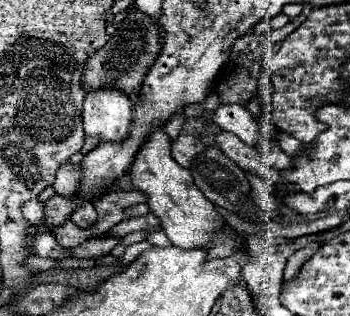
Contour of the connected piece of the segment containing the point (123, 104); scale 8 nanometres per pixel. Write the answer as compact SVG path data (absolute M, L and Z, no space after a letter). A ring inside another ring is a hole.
M99 88L85 96L83 124L87 136L101 136L101 142L121 142L127 138L133 120L133 104L117 88Z

